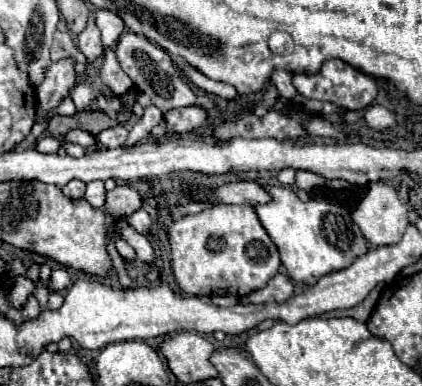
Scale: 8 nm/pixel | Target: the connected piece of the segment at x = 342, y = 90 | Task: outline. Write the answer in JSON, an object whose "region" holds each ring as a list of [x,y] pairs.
{"region":[[[340,59],[326,61],[322,65],[320,73],[316,73],[316,75],[300,75],[298,73],[298,75],[292,77],[292,83],[294,83],[296,91],[300,95],[304,95],[304,97],[330,101],[330,103],[336,103],[336,105],[340,105],[344,109],[364,109],[364,107],[368,107],[374,101],[374,97],[378,93],[376,81],[372,77],[364,75],[362,71],[354,69],[352,65],[348,65],[348,63],[340,61]]]}

